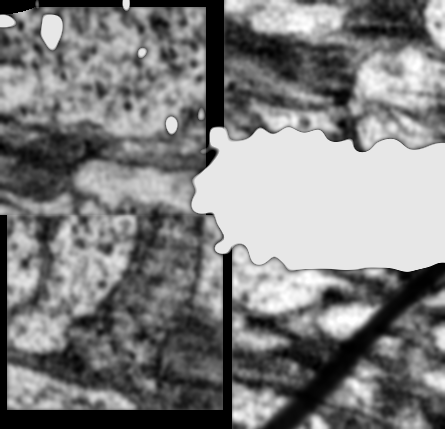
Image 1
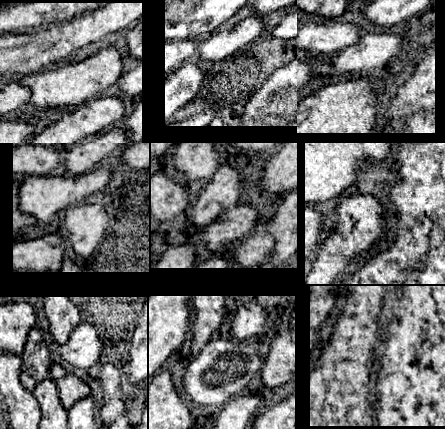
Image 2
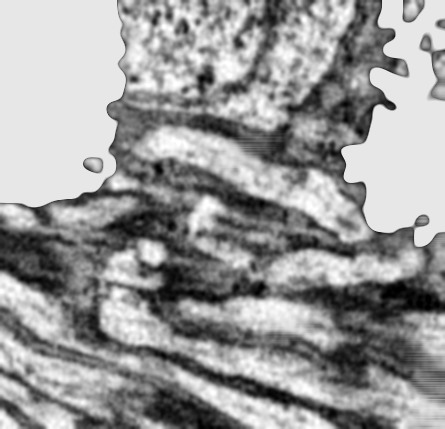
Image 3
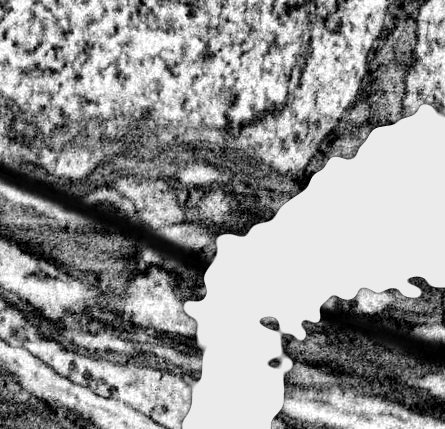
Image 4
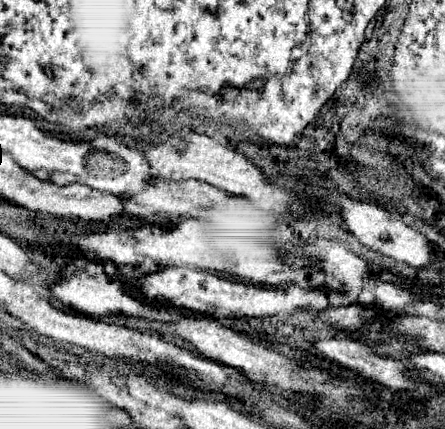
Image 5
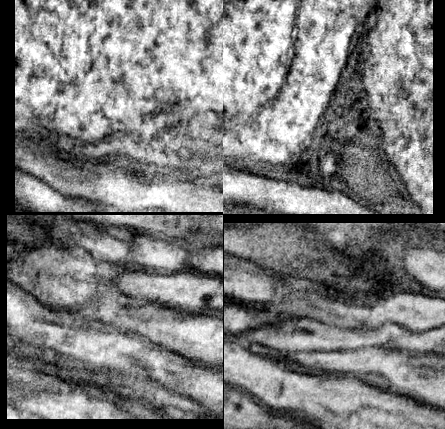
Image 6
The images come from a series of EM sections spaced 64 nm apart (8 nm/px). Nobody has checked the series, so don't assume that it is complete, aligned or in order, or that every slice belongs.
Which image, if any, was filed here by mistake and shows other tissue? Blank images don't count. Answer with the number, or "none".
2

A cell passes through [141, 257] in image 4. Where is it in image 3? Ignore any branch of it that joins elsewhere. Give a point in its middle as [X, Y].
[121, 266]

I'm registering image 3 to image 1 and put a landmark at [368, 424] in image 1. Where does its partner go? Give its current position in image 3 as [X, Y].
[363, 422]

